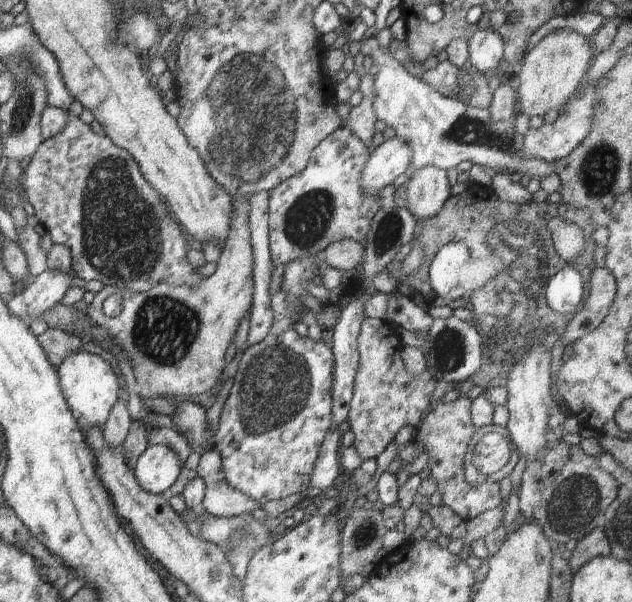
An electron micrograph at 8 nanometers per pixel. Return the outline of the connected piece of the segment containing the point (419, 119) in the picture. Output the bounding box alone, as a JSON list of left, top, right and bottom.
[360,36,559,181]

